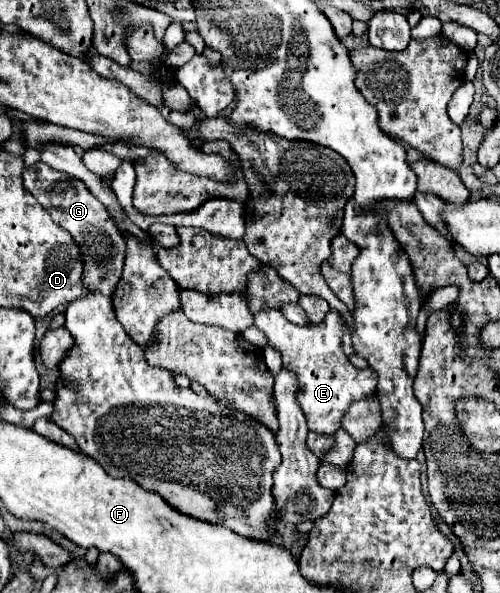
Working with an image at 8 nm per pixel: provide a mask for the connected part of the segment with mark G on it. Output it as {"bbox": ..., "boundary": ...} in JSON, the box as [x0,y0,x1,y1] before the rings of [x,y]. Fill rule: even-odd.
{"bbox":[22,161,126,297],"boundary":[[[38,161],[32,167],[24,167],[22,181],[24,181],[24,187],[38,199],[38,203],[52,215],[52,219],[64,231],[68,231],[74,237],[76,245],[80,247],[82,261],[84,261],[84,273],[82,273],[84,287],[88,291],[100,291],[102,295],[110,297],[122,275],[124,255],[126,255],[126,237],[116,227],[108,209],[100,205],[100,201],[84,187],[80,179],[64,175],[42,161]]]}

